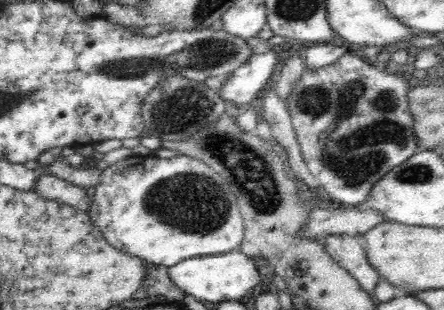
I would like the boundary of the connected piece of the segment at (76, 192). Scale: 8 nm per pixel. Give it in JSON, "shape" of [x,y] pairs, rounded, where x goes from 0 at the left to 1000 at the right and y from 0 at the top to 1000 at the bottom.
{"shape":[[[88,561],[79,577],[74,616],[99,632],[99,642],[126,645],[185,681],[196,681],[205,652],[205,635],[194,626],[189,606],[113,561]]]}

